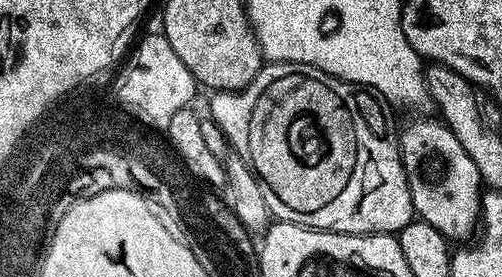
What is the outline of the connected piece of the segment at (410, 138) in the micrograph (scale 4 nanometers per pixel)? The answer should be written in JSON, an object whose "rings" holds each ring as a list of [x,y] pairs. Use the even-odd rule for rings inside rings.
{"rings":[[[418,117],[415,121],[408,122],[406,126],[404,124],[401,126],[400,144],[415,214],[432,227],[439,229],[451,242],[462,243],[473,238],[480,225],[484,186],[482,176],[476,171],[476,163],[472,163],[472,159],[468,157],[468,151],[464,151],[464,146],[460,144],[460,139],[452,135],[445,121]]]}

